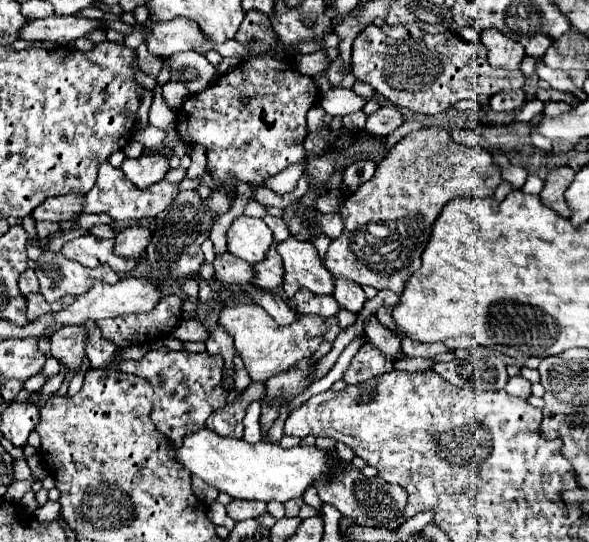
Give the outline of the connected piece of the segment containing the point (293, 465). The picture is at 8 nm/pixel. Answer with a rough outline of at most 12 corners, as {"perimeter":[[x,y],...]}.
{"perimeter":[[210,429],[170,445],[232,499],[302,497],[336,471],[316,447],[282,449]]}

